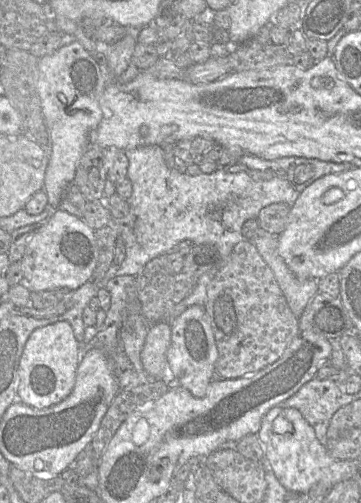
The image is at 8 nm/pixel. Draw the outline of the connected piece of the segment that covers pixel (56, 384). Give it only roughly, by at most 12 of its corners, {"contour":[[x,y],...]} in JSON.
{"contour":[[66,321],[35,329],[17,400],[35,409],[73,390],[81,344]]}

